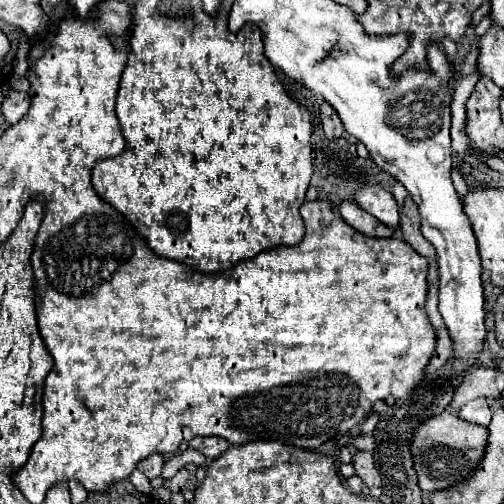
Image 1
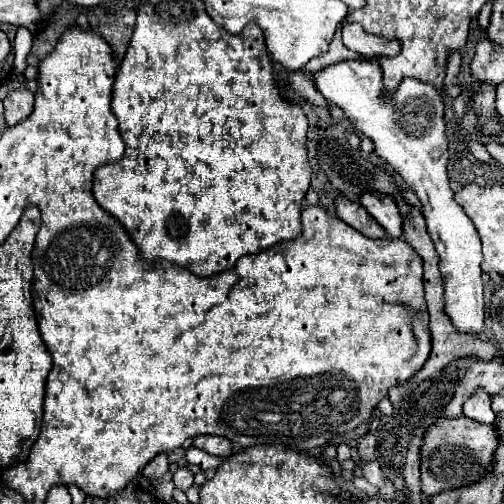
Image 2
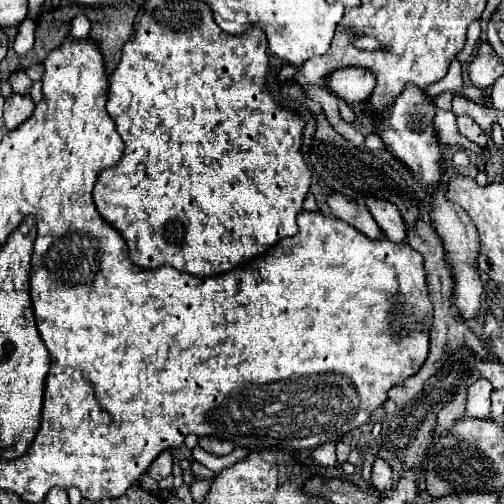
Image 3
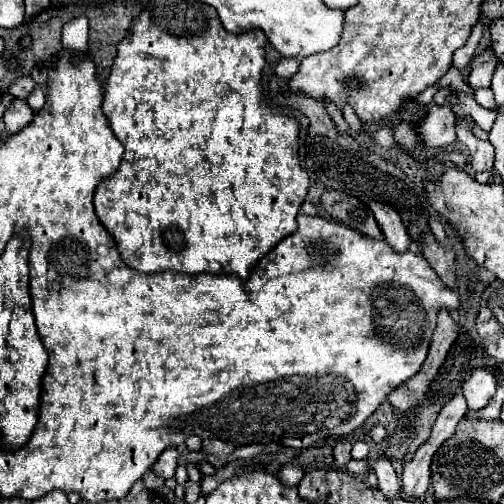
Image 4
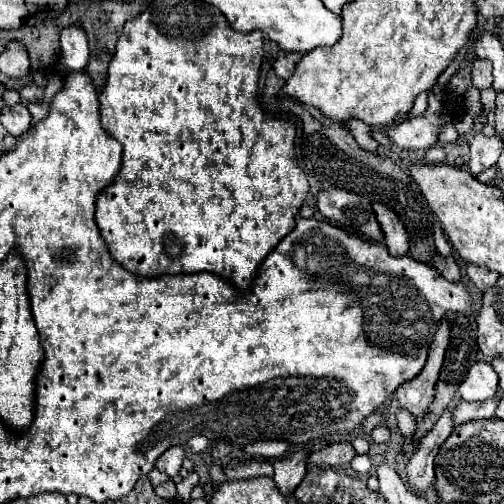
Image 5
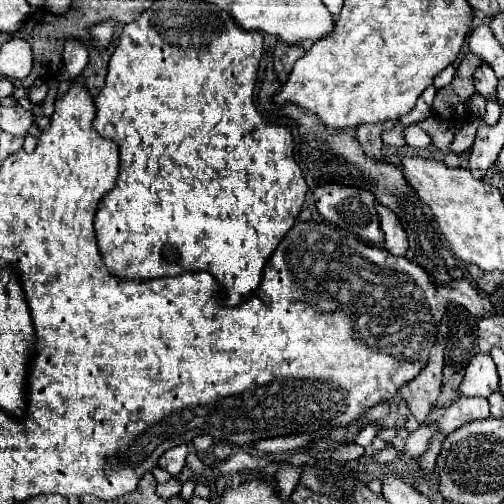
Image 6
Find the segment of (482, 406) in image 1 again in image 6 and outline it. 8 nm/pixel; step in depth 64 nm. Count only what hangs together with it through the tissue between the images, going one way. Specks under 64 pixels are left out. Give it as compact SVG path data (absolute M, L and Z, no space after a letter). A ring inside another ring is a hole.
M476 354L466 368L464 380L460 384L462 396L490 396L498 390L498 372L492 364L490 354Z

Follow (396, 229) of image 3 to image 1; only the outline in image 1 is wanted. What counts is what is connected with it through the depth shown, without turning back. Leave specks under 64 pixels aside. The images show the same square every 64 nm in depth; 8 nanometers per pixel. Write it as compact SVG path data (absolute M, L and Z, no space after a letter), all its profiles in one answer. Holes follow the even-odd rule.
M370 184L370 186L362 186L356 190L354 194L354 202L364 208L368 214L376 216L380 222L388 224L390 228L398 228L398 204L394 200L394 196L384 190L378 184Z

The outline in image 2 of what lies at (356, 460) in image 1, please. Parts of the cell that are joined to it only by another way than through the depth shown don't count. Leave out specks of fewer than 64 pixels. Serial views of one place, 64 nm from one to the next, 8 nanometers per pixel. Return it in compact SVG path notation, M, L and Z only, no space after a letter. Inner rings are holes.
M372 460L372 462L364 462L364 464L362 464L362 476L364 476L372 486L376 486L376 488L382 488L384 482L386 482L384 472L382 472L380 466L376 464L376 460Z

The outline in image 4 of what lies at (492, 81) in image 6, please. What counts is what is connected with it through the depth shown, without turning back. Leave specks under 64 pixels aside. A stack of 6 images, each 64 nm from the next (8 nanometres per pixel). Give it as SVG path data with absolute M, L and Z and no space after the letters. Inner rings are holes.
M490 48L482 50L472 60L472 70L470 70L470 76L468 76L468 84L472 88L490 88L496 64L498 64L498 60L496 60L494 52Z

